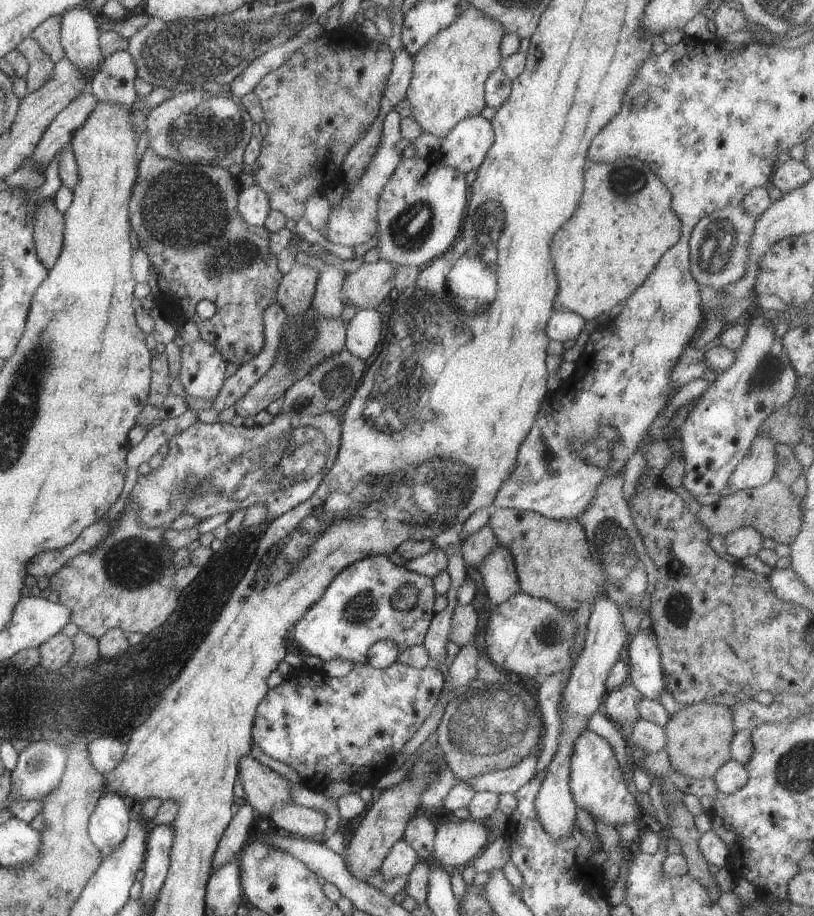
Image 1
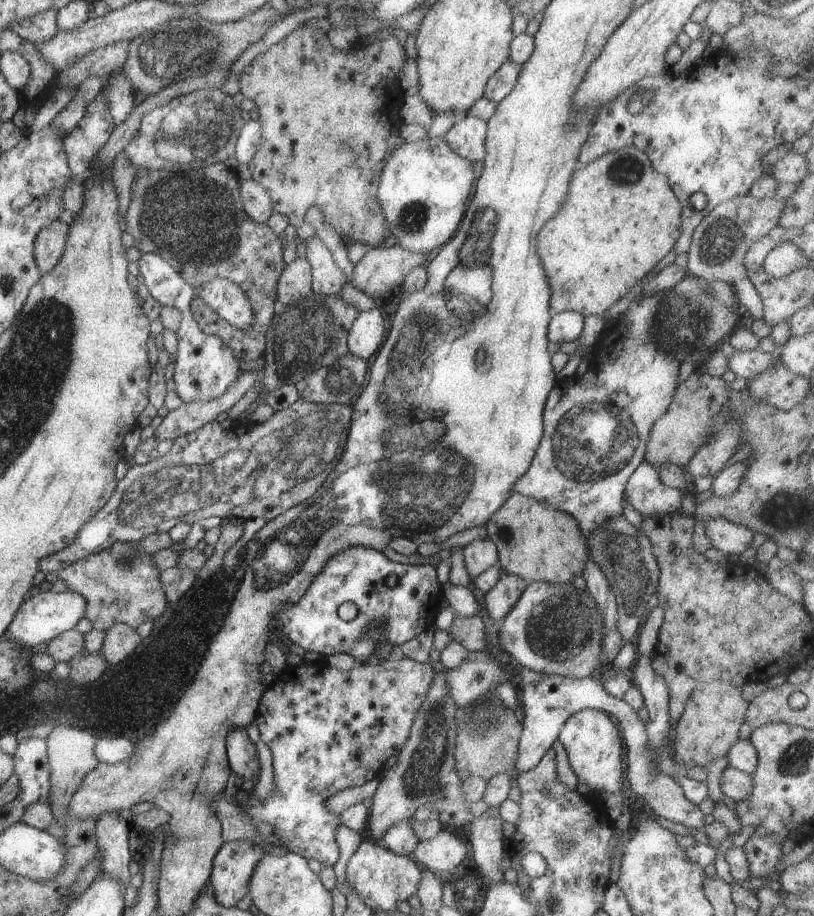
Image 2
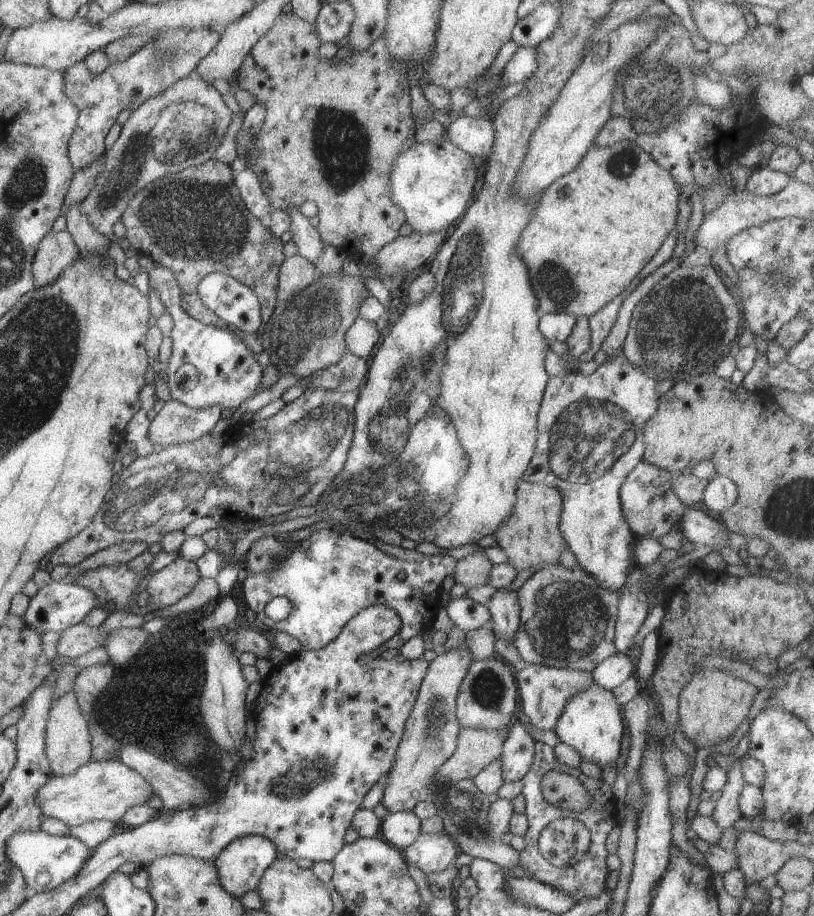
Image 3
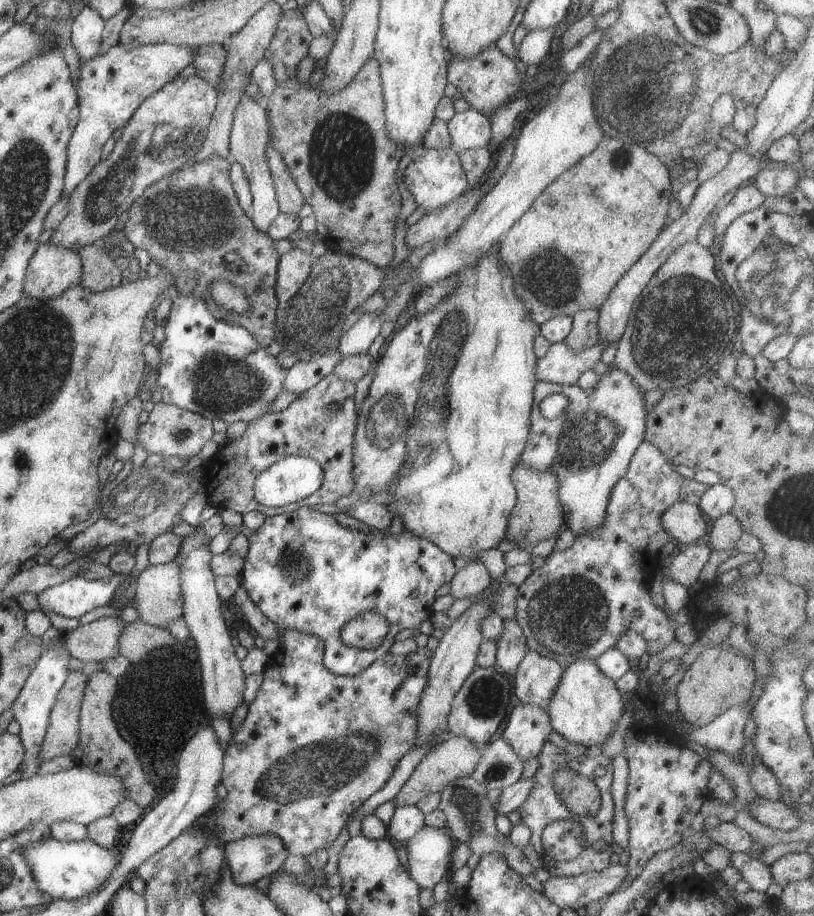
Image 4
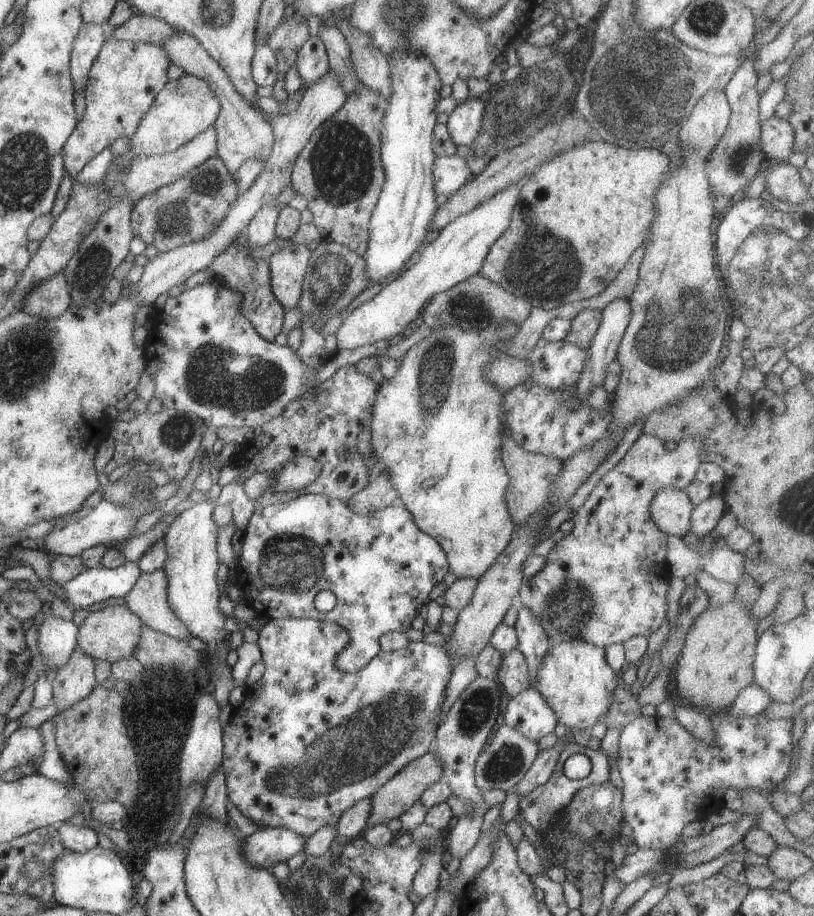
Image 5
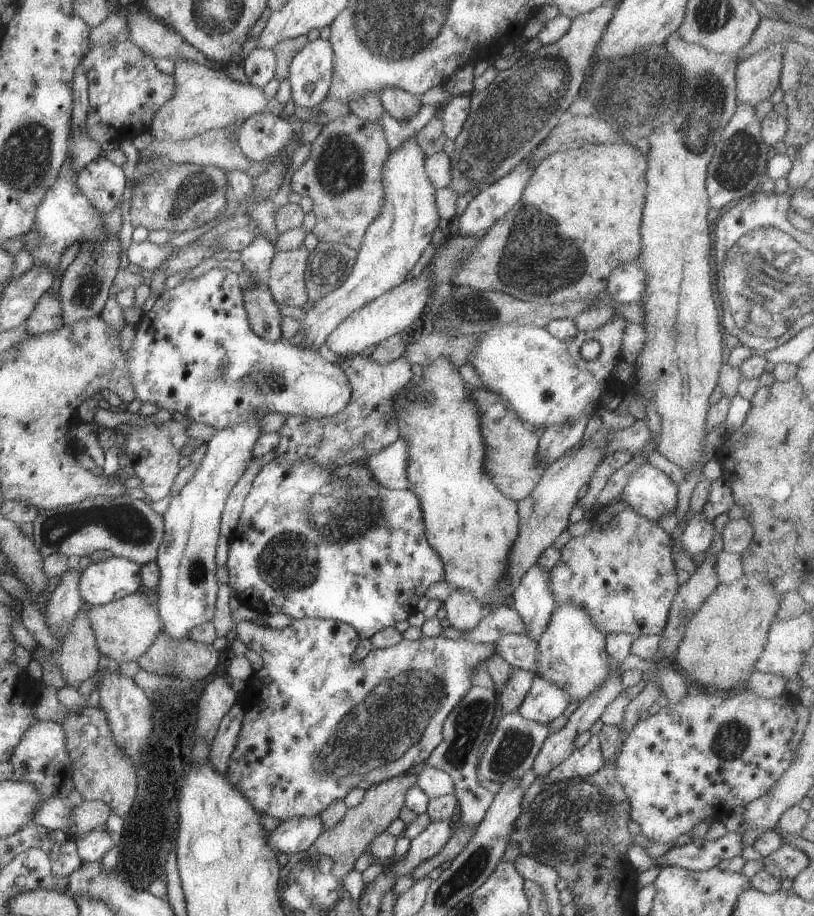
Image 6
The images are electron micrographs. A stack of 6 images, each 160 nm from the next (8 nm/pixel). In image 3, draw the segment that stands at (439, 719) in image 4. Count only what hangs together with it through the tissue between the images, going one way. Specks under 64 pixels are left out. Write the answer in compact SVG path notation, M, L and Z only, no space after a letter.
M453 648L437 656L430 664L421 682L413 710L408 715L402 740L395 752L388 782L382 796L382 806L388 814L412 811L420 801L434 803L436 815L442 819L444 831L460 848L460 852L473 859L484 859L508 870L519 862L519 852L502 841L493 841L488 833L488 811L491 805L488 795L480 793L470 780L462 782L436 782L437 770L454 750L462 726L456 716L456 699L459 688L473 658L467 648Z

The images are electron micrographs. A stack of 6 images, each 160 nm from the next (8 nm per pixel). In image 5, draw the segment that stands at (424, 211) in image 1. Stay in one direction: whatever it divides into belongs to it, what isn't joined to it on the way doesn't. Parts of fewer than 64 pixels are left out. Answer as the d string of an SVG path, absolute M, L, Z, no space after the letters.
M442 155L433 164L433 188L438 194L454 194L468 182L472 172L460 155Z

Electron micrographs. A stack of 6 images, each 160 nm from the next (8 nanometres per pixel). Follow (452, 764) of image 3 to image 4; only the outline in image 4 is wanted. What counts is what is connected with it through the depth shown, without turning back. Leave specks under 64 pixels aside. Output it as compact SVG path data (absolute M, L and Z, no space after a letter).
M449 736L448 739L430 749L425 757L418 763L406 784L402 786L400 792L396 795L396 804L398 807L404 805L415 805L425 796L439 793L448 784L454 782L457 778L471 776L476 770L479 758L482 756L483 750L489 743L480 746L475 745L470 739L465 736Z

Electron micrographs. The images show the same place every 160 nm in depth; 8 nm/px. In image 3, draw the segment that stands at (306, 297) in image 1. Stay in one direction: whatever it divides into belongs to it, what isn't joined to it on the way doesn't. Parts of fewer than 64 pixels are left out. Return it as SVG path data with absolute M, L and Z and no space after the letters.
M303 256L287 258L277 278L277 300L290 300L295 294L314 284L320 277L317 268Z

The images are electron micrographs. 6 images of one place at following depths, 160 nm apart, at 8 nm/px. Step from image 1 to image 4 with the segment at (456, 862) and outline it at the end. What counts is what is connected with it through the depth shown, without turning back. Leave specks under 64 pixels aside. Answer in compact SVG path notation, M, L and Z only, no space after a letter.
M426 827L416 836L405 842L408 855L409 875L419 884L420 888L434 888L442 878L451 875L451 856L456 847L456 840L448 829Z

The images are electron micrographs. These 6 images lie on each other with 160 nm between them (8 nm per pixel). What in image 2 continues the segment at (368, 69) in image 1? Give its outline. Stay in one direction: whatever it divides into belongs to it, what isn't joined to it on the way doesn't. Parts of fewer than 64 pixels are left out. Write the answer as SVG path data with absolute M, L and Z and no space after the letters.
M307 22L300 25L285 38L282 38L270 50L265 51L260 49L258 54L253 56L251 64L245 68L239 83L239 92L242 93L243 98L253 100L254 104L258 106L259 122L262 127L261 143L258 152L252 157L248 166L250 172L252 172L252 179L258 182L258 184L261 184L270 193L274 213L287 216L289 224L299 227L305 217L306 211L311 206L317 206L322 211L326 222L330 226L333 226L334 230L339 232L339 235L351 236L352 239L368 247L380 246L383 240L392 234L392 229L387 225L376 193L380 180L379 176L384 163L396 147L400 146L400 144L405 144L398 132L398 124L400 124L402 118L400 116L399 118L398 116L389 116L389 114L392 108L394 108L392 100L396 100L394 98L396 88L398 88L398 80L396 78L399 78L398 72L401 70L407 57L406 51L398 44L396 37L392 33L382 41L375 41L368 46L364 46L364 48L354 47L349 51L337 49L330 42L327 32L324 32L318 27L308 26Z

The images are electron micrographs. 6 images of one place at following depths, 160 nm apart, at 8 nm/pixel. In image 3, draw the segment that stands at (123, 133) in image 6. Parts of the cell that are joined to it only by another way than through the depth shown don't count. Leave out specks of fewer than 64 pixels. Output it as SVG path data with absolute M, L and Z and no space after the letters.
M200 27L197 29L170 29L159 32L153 39L150 39L144 46L141 46L132 56L129 56L124 62L114 62L108 65L99 75L92 76L86 68L84 61L72 65L64 72L64 90L66 96L78 107L79 115L76 128L69 140L69 162L76 171L82 170L96 159L103 156L107 150L105 145L106 135L110 127L116 123L116 117L125 108L136 110L141 104L144 104L149 98L160 96L167 88L170 88L175 82L185 79L195 70L196 65L219 43L221 32L217 30Z

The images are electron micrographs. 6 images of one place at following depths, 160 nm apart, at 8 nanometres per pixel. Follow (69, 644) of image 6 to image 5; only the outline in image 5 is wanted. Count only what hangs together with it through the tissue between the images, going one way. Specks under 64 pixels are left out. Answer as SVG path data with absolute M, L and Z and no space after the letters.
M76 648L72 656L57 670L50 682L53 687L53 698L57 712L84 700L97 685L94 676L96 659L88 656L82 649Z

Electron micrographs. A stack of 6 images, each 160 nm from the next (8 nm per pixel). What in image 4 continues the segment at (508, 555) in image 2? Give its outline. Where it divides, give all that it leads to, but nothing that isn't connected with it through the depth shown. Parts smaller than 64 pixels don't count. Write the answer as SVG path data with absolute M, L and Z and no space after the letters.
M518 462L512 471L512 482L517 492L517 503L508 519L506 540L516 542L518 548L531 552L539 542L557 539L565 528L565 514L559 503L556 475L552 471L538 471Z

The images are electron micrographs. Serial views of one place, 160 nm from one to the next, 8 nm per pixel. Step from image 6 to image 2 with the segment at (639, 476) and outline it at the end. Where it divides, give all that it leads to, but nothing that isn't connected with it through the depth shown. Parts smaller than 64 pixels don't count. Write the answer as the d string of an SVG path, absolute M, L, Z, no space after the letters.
M710 519L705 522L706 534L714 548L724 554L740 556L754 540L756 533L748 527L735 525L726 519Z

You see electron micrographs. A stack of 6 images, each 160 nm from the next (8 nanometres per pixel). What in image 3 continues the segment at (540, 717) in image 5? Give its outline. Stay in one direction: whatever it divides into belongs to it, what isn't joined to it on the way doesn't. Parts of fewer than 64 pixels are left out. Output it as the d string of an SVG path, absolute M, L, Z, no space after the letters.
M518 716L509 726L509 737L503 744L501 769L505 783L521 780L533 763L536 741L521 723L522 717Z

